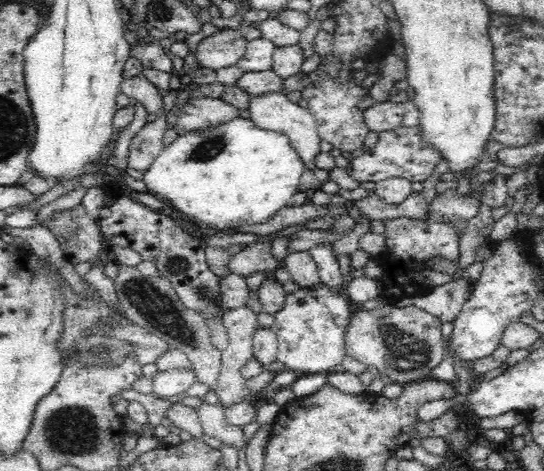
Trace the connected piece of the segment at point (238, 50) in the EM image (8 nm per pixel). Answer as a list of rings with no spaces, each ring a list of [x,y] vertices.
[[[225,27],[199,43],[196,59],[200,67],[217,72],[236,66],[237,61],[246,53],[247,45],[244,31]]]

